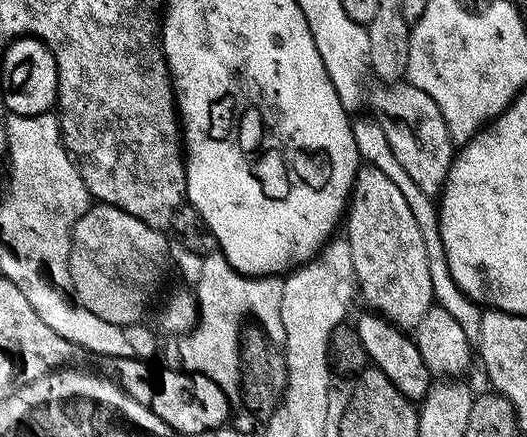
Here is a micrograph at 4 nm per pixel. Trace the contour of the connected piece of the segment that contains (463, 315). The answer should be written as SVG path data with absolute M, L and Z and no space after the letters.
M355 117L352 121L352 134L356 140L358 157L363 163L372 164L376 168L380 168L380 172L384 172L384 176L388 176L388 180L392 180L392 184L396 184L396 188L400 188L400 192L404 192L404 200L408 200L408 208L412 208L412 216L416 216L416 224L420 224L420 232L424 236L424 244L428 248L428 256L430 257L428 272L432 272L434 301L464 328L466 337L476 340L480 336L480 320L482 319L483 307L466 295L458 287L456 280L453 279L448 260L446 259L444 240L440 236L438 206L435 199L431 195L420 192L416 180L412 180L412 176L408 176L408 172L404 172L404 167L400 164L400 160L396 160L396 152L392 152L392 144L388 144L388 136L384 134L384 128L380 128L377 117L369 117Z

